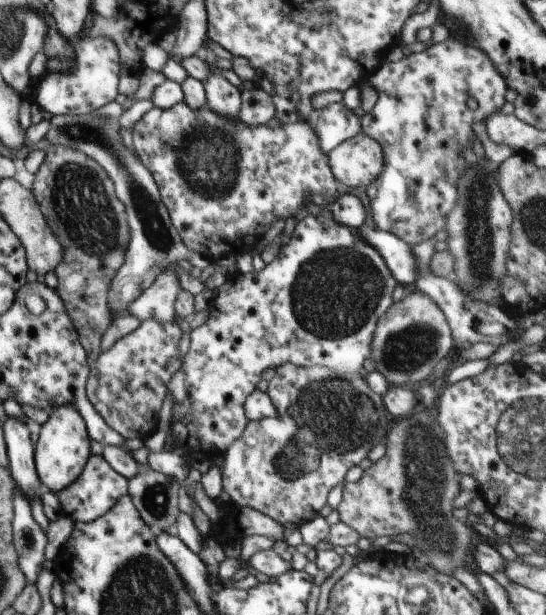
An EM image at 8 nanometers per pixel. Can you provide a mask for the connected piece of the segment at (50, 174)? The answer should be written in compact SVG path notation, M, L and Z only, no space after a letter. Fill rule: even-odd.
M50 146L44 151L45 161L35 175L36 179L31 193L47 225L52 229L53 235L64 251L63 261L55 271L58 277L58 287L54 291L60 295L68 309L68 315L76 327L87 357L95 361L102 353L102 335L110 327L113 319L107 294L113 278L118 274L118 269L124 264L125 252L129 243L125 208L115 195L115 188L110 177L96 161L72 147Z

